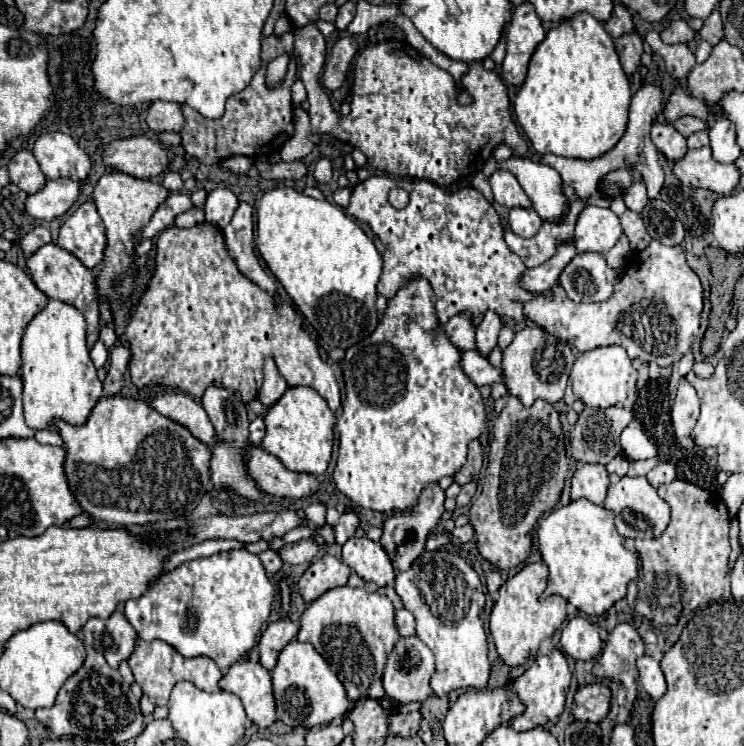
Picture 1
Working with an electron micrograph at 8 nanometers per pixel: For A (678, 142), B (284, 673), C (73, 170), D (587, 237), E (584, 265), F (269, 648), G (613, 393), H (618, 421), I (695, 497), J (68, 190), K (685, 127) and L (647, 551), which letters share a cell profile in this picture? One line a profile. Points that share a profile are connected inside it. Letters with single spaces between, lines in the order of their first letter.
A
B
C
D
E
F
G
H
I L
J
K

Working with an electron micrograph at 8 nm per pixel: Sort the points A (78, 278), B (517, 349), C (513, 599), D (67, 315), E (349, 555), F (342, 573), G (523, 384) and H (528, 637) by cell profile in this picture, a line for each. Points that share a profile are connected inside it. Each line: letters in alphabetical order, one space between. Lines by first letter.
A
B G
C H
D
E
F

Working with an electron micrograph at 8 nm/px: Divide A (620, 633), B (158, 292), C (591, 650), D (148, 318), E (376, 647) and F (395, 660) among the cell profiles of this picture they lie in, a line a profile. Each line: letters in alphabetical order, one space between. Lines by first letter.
A
B D
C
E
F

